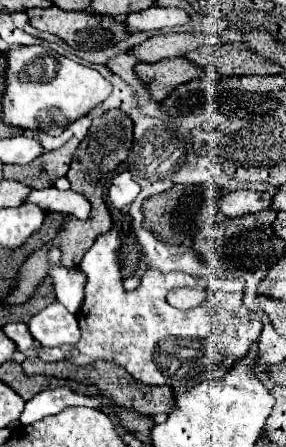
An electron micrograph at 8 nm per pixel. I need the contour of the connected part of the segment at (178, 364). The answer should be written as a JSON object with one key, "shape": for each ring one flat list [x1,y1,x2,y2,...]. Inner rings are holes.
{"shape":[[112,228,108,234,98,236,86,252,80,262,80,270,86,274,84,302,78,312,82,338,74,346,40,348,40,360,68,360,76,366,90,366,104,360,122,366,142,384,170,386,176,390,194,388,206,380,220,380,258,342,262,320,242,306,244,284,236,278,218,278,216,260,211,267,209,258,201,258,205,264,202,277,207,276,207,286,206,280,192,278,184,272,162,274,152,268,142,276,142,284,136,290,126,292,122,288,118,248,118,230],[172,288,206,288,210,296,192,310,178,310,166,300]]}

